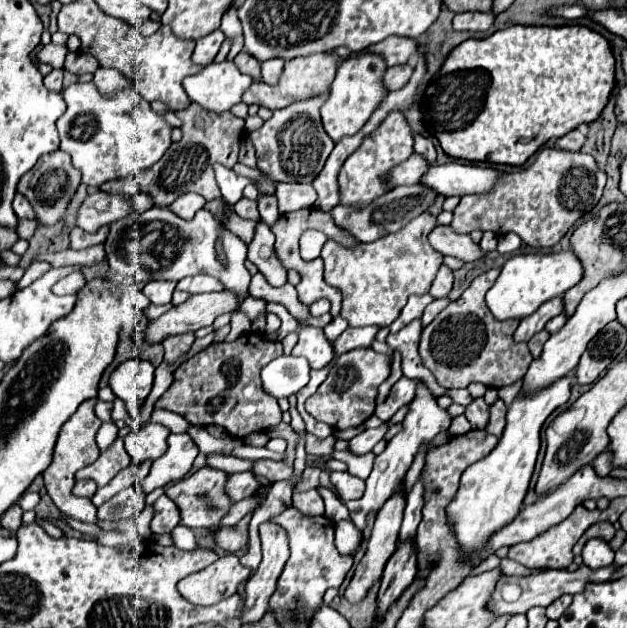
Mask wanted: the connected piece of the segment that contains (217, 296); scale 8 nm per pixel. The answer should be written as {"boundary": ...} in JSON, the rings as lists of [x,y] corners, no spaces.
{"boundary":[[[230,289],[212,291],[212,293],[200,293],[192,295],[186,303],[172,307],[162,317],[148,323],[144,329],[144,337],[150,343],[158,343],[168,335],[198,331],[198,327],[212,325],[218,315],[232,313],[236,305],[240,303],[240,297],[236,293],[230,293]]]}

